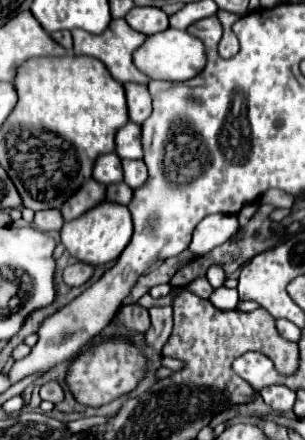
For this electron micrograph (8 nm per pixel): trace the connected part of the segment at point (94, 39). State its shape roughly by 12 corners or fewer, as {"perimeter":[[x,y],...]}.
{"perimeter":[[112,19],[102,35],[74,29],[74,55],[90,55],[116,81],[148,85],[132,63],[146,35]]}

